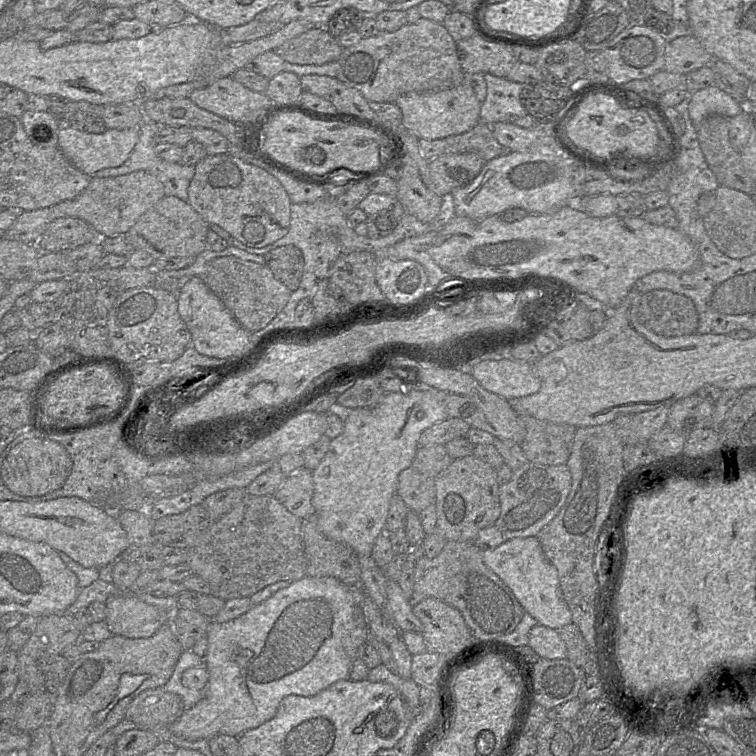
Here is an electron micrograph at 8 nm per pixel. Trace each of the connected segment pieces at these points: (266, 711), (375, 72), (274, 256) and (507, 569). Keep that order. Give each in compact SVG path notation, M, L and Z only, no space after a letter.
M305 576L298 581L291 582L289 586L277 591L264 602L252 606L245 614L219 623L211 620L208 625L206 637L209 647L205 656L205 667L209 673L209 682L204 697L192 708L184 713L169 726L169 731L177 737L187 740L211 739L217 735L229 735L239 737L243 732L254 729L272 719L278 710L283 698L289 695L311 697L328 688L338 680L350 679L351 666L354 659L359 657L359 648L369 641L369 628L363 613L363 600L366 597L361 587L350 587L342 584L333 577L313 578Z
M422 17L415 23L406 23L394 32L381 31L375 36L361 38L356 44L343 48L337 62L336 78L358 90L369 102L395 102L400 95L408 92L441 91L457 87L466 81L457 53L457 42L442 23Z
M293 245L280 246L270 250L263 257L265 265L278 281L290 291L299 287L304 267L304 258L299 248Z
M537 537L506 540L494 549L482 550L482 558L538 624L558 630L572 623L571 611L561 592L558 571L545 556Z

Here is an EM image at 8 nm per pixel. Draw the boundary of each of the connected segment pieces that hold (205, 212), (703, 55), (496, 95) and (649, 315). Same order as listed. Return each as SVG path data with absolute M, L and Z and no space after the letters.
M231 154L207 155L195 165L188 202L208 223L216 224L252 248L262 248L285 236L291 201L280 182L263 168Z
M681 36L668 41L664 69L671 73L687 75L711 64L713 60L712 55L695 36Z
M485 73L483 76L487 85L487 95L481 103L480 122L493 125L528 114L520 102L520 94L525 84L490 73Z
M669 290L641 294L636 320L646 329L664 337L693 334L698 314L691 299Z

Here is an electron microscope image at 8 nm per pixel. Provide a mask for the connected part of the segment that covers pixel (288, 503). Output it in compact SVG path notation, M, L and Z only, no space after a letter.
M303 467L286 476L275 497L297 518L310 519L315 515L312 504L313 493L312 471Z

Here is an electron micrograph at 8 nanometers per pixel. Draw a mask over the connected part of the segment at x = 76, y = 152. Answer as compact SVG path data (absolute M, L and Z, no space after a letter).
M62 126L58 133L57 147L66 158L81 172L90 177L100 170L122 165L132 153L139 135L139 128L106 129L103 133L83 132L72 127Z

